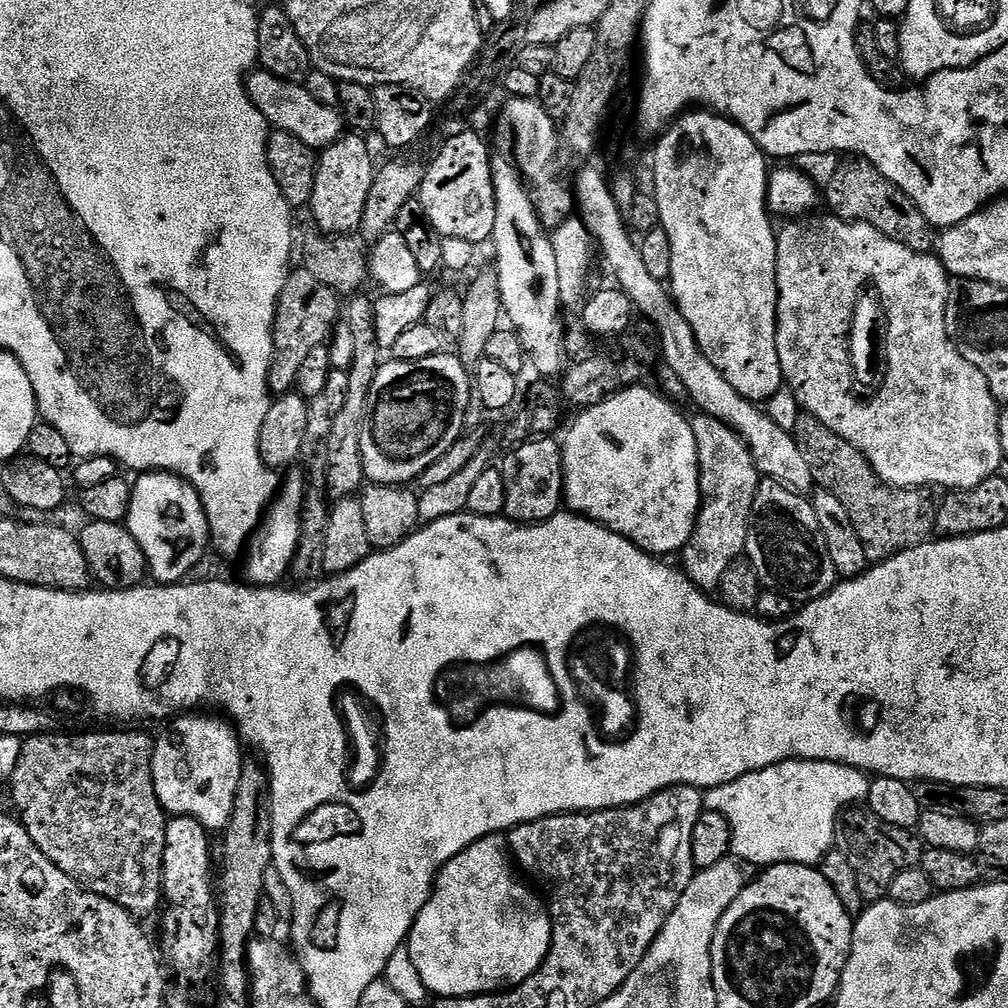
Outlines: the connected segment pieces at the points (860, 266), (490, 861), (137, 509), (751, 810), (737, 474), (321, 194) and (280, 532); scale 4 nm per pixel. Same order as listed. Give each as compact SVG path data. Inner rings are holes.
M825 214L813 215L811 218L800 218L795 222L788 222L783 229L779 229L776 238L776 345L778 358L784 371L787 391L792 391L792 396L804 407L807 415L818 418L822 426L834 430L846 442L855 446L866 459L870 466L888 484L896 488L931 488L933 490L959 490L973 488L1001 471L1000 463L1006 460L1002 450L1000 437L1001 405L994 398L982 370L970 362L956 348L950 338L946 326L946 306L948 305L948 290L950 277L940 261L939 255L925 254L910 250L910 246L902 246L902 242L894 242L894 238L886 238L874 226L857 224L851 220L840 220L838 217ZM848 348L866 348L866 354L856 354L856 360L866 358L866 406L858 406L854 400L838 396L836 392L828 392L828 384L820 384L818 376L824 376L824 358L834 350L848 350Z
M504 834L487 836L466 846L462 854L450 858L436 875L432 894L422 906L406 941L411 961L433 997L495 994L526 982L540 969L552 945L552 917L545 901L540 901L520 881L519 875Z
M145 472L135 477L131 485L129 512L126 527L129 534L138 542L142 554L148 563L147 575L152 576L157 585L179 584L187 581L188 576L200 564L200 559L210 552L210 537L208 534L208 519L202 504L202 498L194 485L173 472Z
M787 760L766 770L747 772L726 786L707 789L703 793L704 807L709 812L722 814L730 822L732 831L732 852L737 861L759 866L773 864L819 865L824 856L833 851L836 839L836 822L841 812L849 806L856 806L868 795L870 780L865 773L845 764L825 760Z
M696 414L691 417L690 423L694 430L696 449L698 450L698 462L700 463L700 513L696 519L696 529L688 544L682 549L684 565L682 571L697 588L701 590L719 589L726 570L734 561L745 555L748 547L748 525L752 523L756 504L756 491L762 485L762 477L756 471L756 463L750 454L750 450L744 445L744 439L734 429L726 426L713 416Z
M345 134L319 153L310 211L321 233L359 233L362 210L366 210L366 198L370 198L370 186L378 171L377 165L372 165L372 156L364 140L367 139L360 134Z
M303 475L292 476L285 484L283 481L278 495L273 499L246 548L248 561L244 564L244 572L248 575L246 580L249 585L276 586L283 581L280 579L284 575L285 577L289 575L302 534L305 491L306 480Z

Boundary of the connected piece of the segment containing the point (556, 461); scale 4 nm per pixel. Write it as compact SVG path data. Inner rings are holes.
M537 438L515 445L505 458L502 471L505 480L503 515L514 524L543 524L561 511L564 499L564 450L556 438Z

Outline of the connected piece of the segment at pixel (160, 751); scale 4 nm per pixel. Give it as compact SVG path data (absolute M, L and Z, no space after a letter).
M184 714L173 719L172 729L155 741L152 749L154 788L169 817L189 816L197 819L208 833L220 834L227 829L232 817L246 757L240 753L242 741L237 729L227 719L196 715L200 714Z

